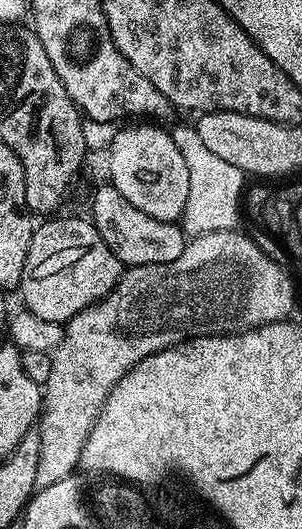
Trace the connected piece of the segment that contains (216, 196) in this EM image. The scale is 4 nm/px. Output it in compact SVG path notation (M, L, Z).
M190 124L179 125L170 130L170 135L177 143L181 155L185 155L185 167L189 167L189 199L185 203L185 211L181 218L181 228L188 238L209 235L213 231L235 229L239 221L239 200L243 197L243 181L245 175L233 163L225 163L218 155L213 155L205 143L201 143L201 135Z

